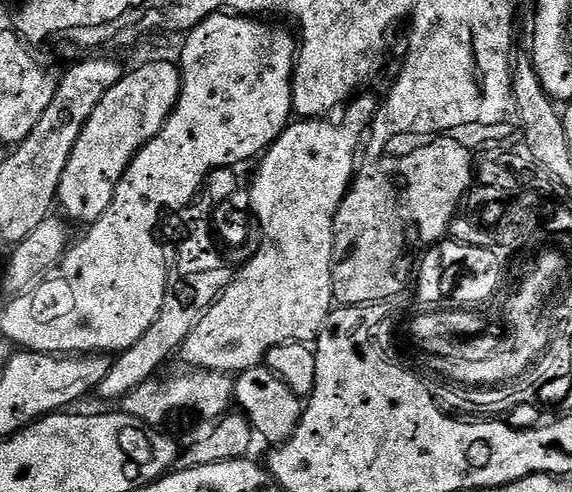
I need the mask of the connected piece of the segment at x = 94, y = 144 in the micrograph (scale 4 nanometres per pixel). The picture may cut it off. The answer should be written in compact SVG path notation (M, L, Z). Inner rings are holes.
M152 60L149 64L134 69L133 72L125 71L122 79L113 88L106 90L102 102L98 102L98 106L94 106L90 118L84 124L78 142L66 162L66 170L62 170L58 208L65 212L63 215L69 221L77 220L78 223L84 224L83 226L90 226L98 218L102 218L102 214L106 214L106 210L114 198L114 189L118 186L120 179L124 177L128 164L144 145L149 144L163 130L168 115L176 109L179 97L180 69L173 61L171 64L168 60Z

